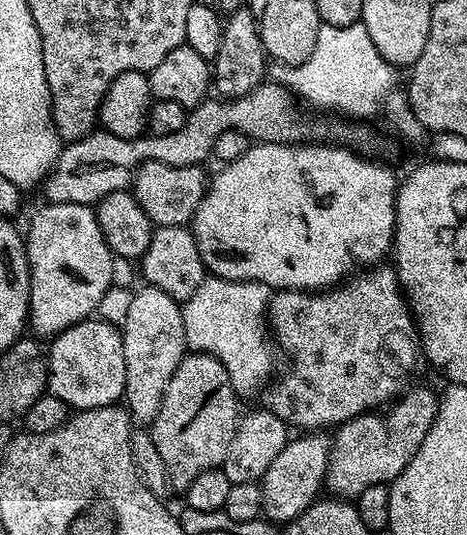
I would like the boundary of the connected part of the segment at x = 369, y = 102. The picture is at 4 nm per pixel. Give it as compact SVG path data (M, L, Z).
M359 21L347 27L322 26L316 37L316 49L312 49L312 57L299 67L286 67L283 72L281 82L299 100L319 107L322 110L319 112L366 121L362 119L376 114L382 102L389 97L394 87L396 68L380 57L376 45L372 45L372 37L368 37L368 29L364 29Z

